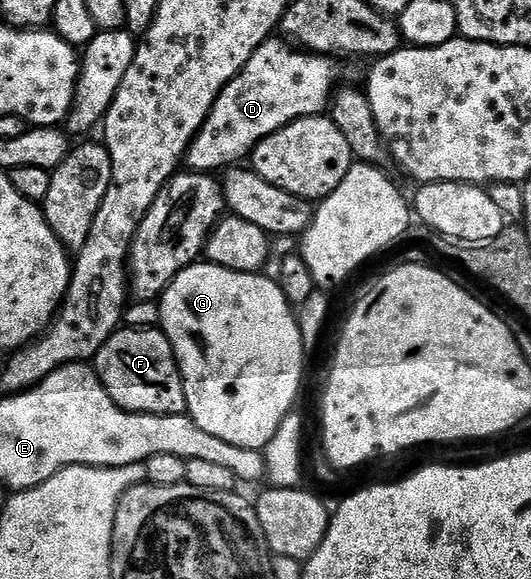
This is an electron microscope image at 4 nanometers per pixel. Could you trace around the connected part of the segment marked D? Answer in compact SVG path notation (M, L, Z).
M279 37L268 38L214 101L200 132L188 147L187 170L220 173L231 169L243 164L270 133L278 133L278 129L311 115L324 115L341 82L336 63L335 58L290 47Z

